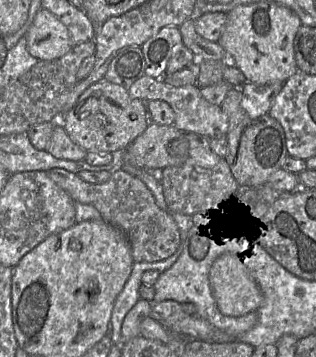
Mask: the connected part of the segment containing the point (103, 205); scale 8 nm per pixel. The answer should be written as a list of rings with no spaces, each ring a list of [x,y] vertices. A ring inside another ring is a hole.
[[[61,168],[47,173],[75,202],[94,206],[105,222],[125,233],[134,262],[162,261],[172,256],[179,247],[180,232],[172,214],[158,207],[152,192],[139,178],[121,168],[116,168],[110,179],[102,184],[88,183],[77,174]]]

